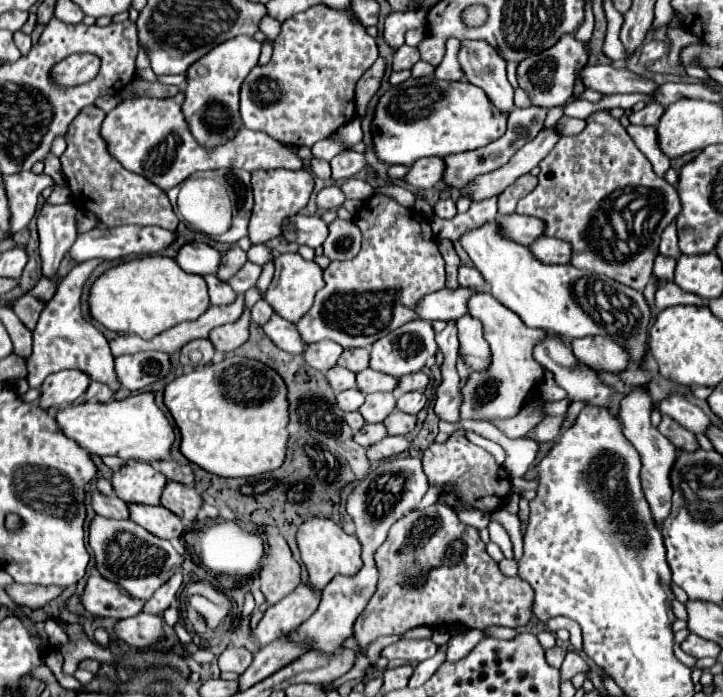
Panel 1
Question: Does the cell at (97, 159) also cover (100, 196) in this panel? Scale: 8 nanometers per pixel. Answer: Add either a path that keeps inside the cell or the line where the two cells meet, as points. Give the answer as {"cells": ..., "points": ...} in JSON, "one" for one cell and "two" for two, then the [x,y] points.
{"cells":"one","points":[[105,176]]}

